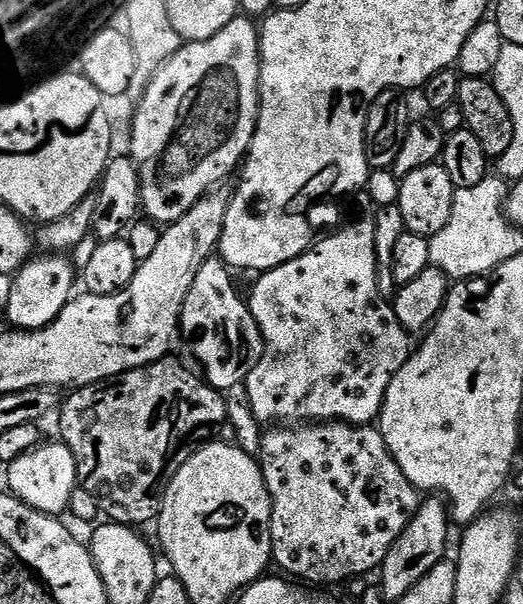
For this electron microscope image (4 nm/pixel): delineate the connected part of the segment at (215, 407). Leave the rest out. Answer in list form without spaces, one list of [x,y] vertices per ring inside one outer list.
[[[174,357],[159,359],[127,371],[118,379],[72,390],[64,403],[62,400],[58,412],[62,442],[73,453],[79,483],[86,491],[93,493],[93,497],[97,497],[100,512],[110,522],[140,525],[150,519],[151,522],[158,520],[159,504],[177,469],[181,469],[181,465],[185,465],[185,461],[189,461],[191,454],[203,444],[212,442],[219,427],[227,421],[224,392],[216,391],[192,371],[182,367]]]

